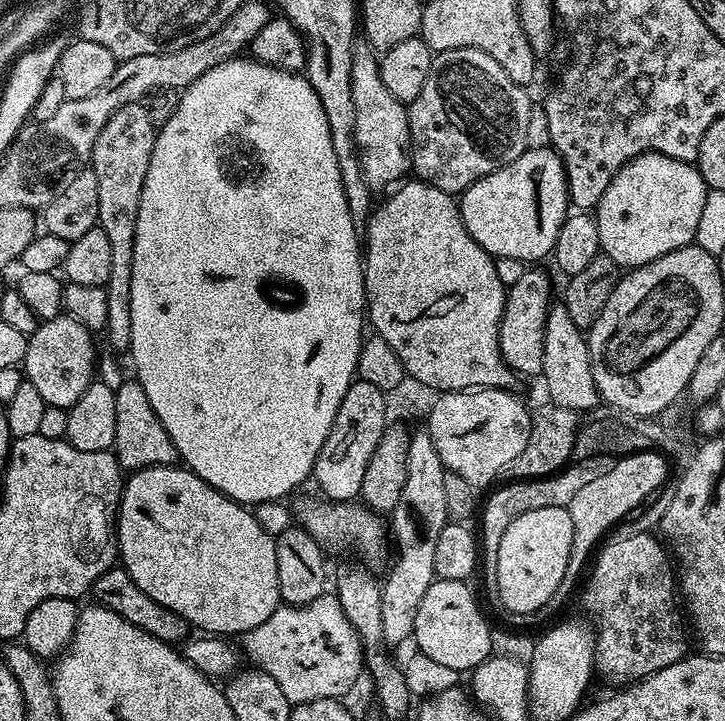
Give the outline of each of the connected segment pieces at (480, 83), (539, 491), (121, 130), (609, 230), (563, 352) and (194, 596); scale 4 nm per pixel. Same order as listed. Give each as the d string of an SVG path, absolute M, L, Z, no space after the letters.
M459 48L433 55L430 74L422 82L422 94L407 105L411 136L411 171L430 186L443 192L465 192L478 178L494 174L502 166L514 162L529 147L528 123L532 120L532 104L528 101L525 85L515 84L482 50Z
M601 456L600 459L591 462L573 463L550 476L541 476L535 480L516 478L511 481L513 484L502 485L485 504L483 501L482 511L478 516L478 521L480 520L478 540L483 551L485 548L488 554L494 554L498 550L498 542L502 542L502 534L506 534L506 526L510 526L510 522L514 522L514 518L526 514L530 510L567 508L568 503L574 498L574 494L578 494L578 490L582 490L582 486L586 486L586 482L594 482L594 478L606 474L606 470L614 470L616 461L617 457L615 456Z
M143 103L122 106L106 122L90 161L90 171L98 178L98 227L110 238L110 278L106 285L106 337L113 353L127 353L132 347L130 338L130 278L134 262L134 230L138 222L138 204L142 202L142 186L146 170L154 154L157 125Z
M661 152L635 156L606 186L606 194L596 203L600 250L622 270L631 270L670 254L670 250L693 243L709 194L707 182L695 163L687 164Z
M563 302L553 303L548 309L543 380L548 387L547 399L558 406L566 406L570 410L584 414L587 413L587 408L601 403L600 391L596 389L594 382L585 333L578 326L574 326L574 318L570 318Z
M167 464L166 466L138 468L125 479L124 489L120 495L120 510L116 514L116 547L119 563L130 574L134 586L138 586L138 590L142 590L142 594L150 594L150 598L154 598L154 602L158 602L158 606L166 606L166 610L174 610L174 614L182 617L193 629L200 628L196 630L201 633L232 638L234 634L236 636L260 626L282 604L278 586L276 537L266 530L262 530L255 511L249 510L245 505L228 496L223 496L221 492L214 490L214 486L202 482L202 478L198 478L198 474L194 474L186 467Z

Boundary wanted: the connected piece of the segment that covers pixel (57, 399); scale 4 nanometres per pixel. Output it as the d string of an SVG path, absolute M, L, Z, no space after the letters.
M67 314L43 321L28 337L22 371L38 389L38 394L42 394L47 407L72 408L74 402L78 402L78 398L82 398L82 394L94 383L98 372L98 351L92 340L95 340L93 333Z

